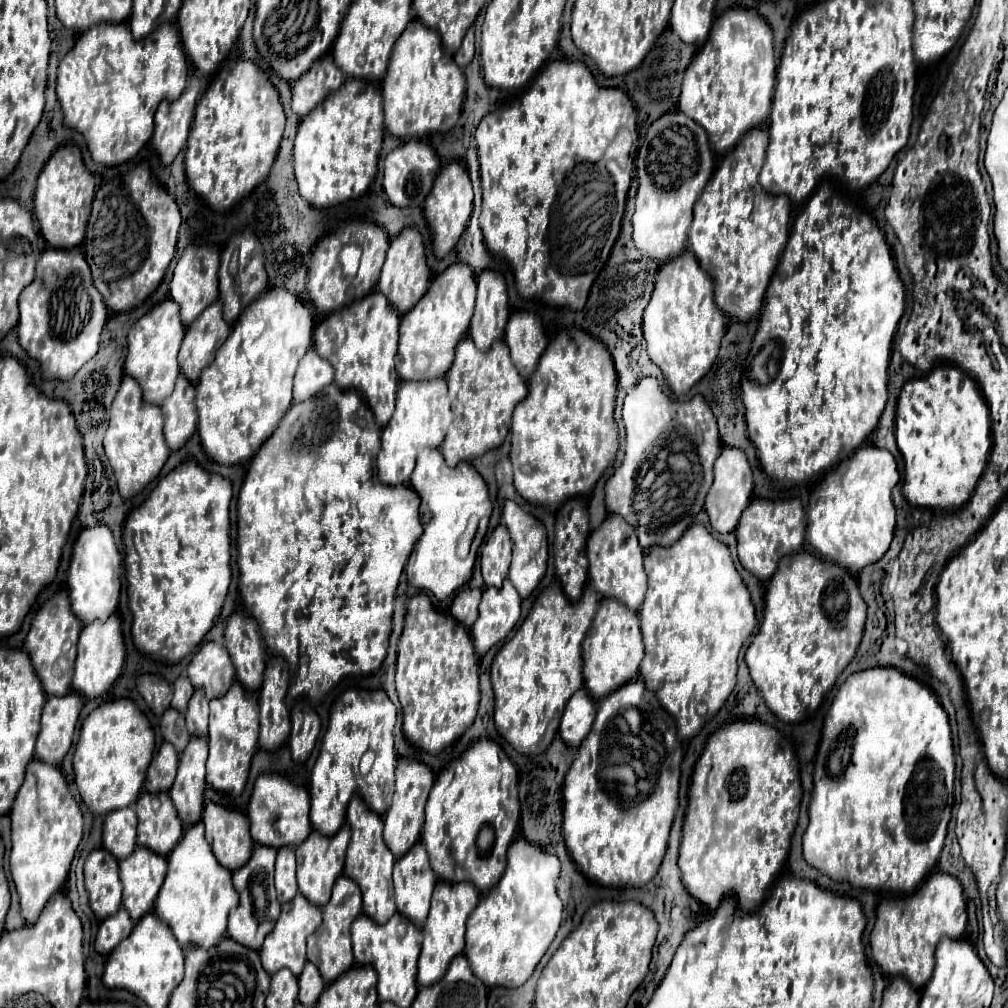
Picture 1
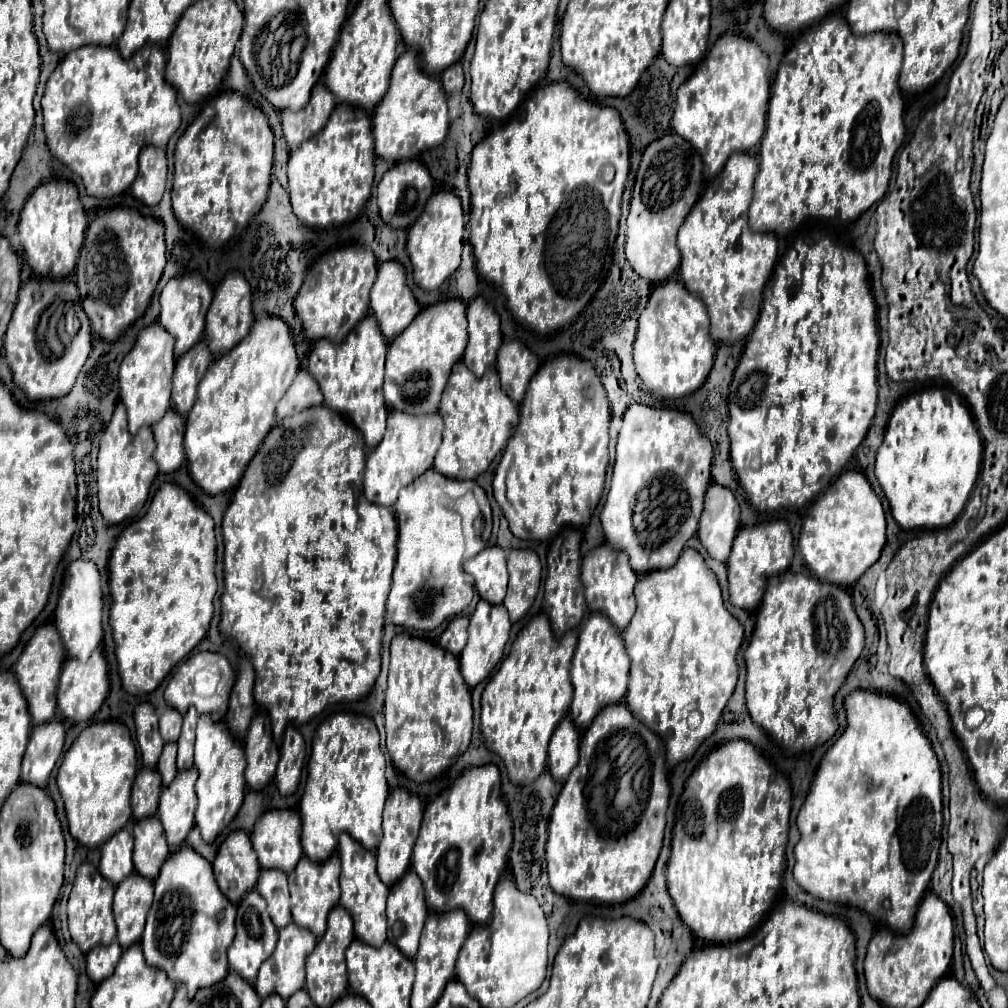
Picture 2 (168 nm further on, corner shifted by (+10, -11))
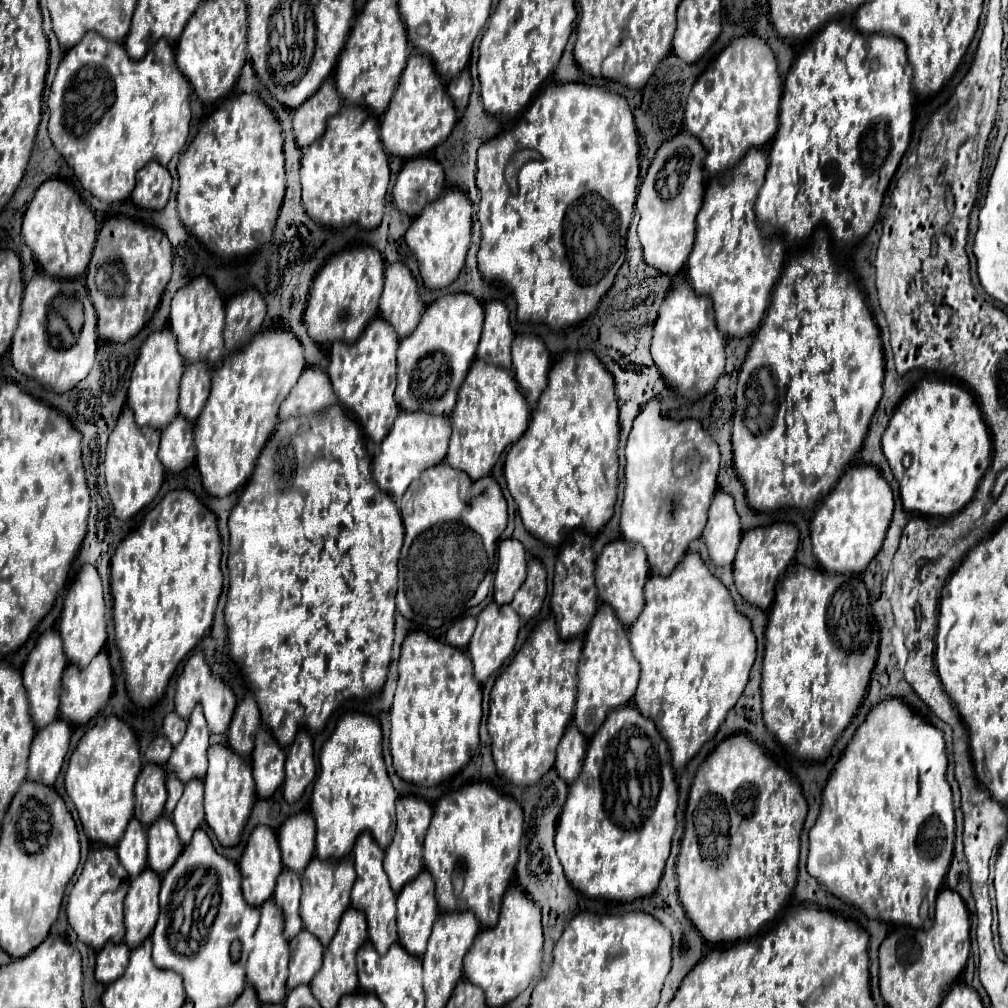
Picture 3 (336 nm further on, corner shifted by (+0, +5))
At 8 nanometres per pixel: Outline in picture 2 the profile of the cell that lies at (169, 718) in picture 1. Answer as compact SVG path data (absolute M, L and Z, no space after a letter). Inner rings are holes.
M167 742L163 746L157 770L161 772L165 786L175 778L175 774L177 774L177 744L175 742Z

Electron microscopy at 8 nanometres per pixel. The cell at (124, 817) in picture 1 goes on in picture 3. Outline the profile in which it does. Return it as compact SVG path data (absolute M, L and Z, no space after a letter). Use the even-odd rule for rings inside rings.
M133 818L115 850L129 876L139 876L139 872L147 868L147 828L137 818Z

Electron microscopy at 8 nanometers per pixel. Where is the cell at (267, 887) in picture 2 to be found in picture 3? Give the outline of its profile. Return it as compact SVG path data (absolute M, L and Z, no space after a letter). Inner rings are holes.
M285 868L279 874L273 900L279 904L283 912L287 942L291 942L303 928L301 916L299 916L299 898L301 898L301 876Z

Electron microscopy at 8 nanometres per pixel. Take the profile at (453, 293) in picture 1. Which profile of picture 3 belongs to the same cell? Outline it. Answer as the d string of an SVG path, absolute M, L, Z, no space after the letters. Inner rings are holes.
M465 292L445 294L421 316L415 332L399 342L397 350L397 388L395 400L405 412L431 412L449 416L455 408L459 386L475 360L477 344L483 330L483 306Z

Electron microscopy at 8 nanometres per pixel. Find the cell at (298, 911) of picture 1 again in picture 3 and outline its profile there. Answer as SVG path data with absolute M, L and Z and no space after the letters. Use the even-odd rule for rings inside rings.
M301 930L291 940L291 958L289 958L289 980L287 990L291 992L297 986L309 984L323 964L323 946L307 930Z

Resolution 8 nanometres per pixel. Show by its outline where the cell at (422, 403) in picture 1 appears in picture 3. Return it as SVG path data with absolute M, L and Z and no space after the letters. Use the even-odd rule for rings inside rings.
M401 412L389 436L381 442L379 454L373 460L373 478L377 486L387 492L393 500L399 500L405 494L407 486L421 476L421 472L445 460L449 438L451 424L447 416L431 416L425 412Z

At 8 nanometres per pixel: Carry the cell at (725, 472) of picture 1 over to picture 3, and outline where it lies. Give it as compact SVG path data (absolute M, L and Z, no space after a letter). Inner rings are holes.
M721 490L715 494L709 508L709 522L701 538L705 540L709 558L715 566L727 566L735 560L737 546L741 542L741 524L729 494Z

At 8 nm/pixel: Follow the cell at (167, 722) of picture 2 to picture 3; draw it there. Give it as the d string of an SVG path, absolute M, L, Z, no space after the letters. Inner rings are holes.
M171 712L165 722L163 722L163 736L171 742L171 746L177 746L181 742L181 738L185 736L187 730L187 722L183 718L179 718L175 712Z

